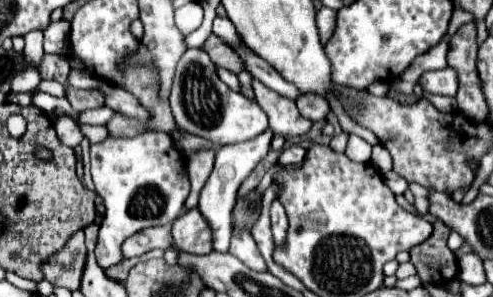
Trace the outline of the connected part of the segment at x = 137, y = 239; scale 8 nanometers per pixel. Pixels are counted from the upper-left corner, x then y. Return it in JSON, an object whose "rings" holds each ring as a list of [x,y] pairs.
{"rings":[[[167,224],[167,228],[147,228],[127,238],[121,246],[121,252],[123,258],[135,258],[153,248],[169,248],[169,246],[171,246],[171,226]]]}

